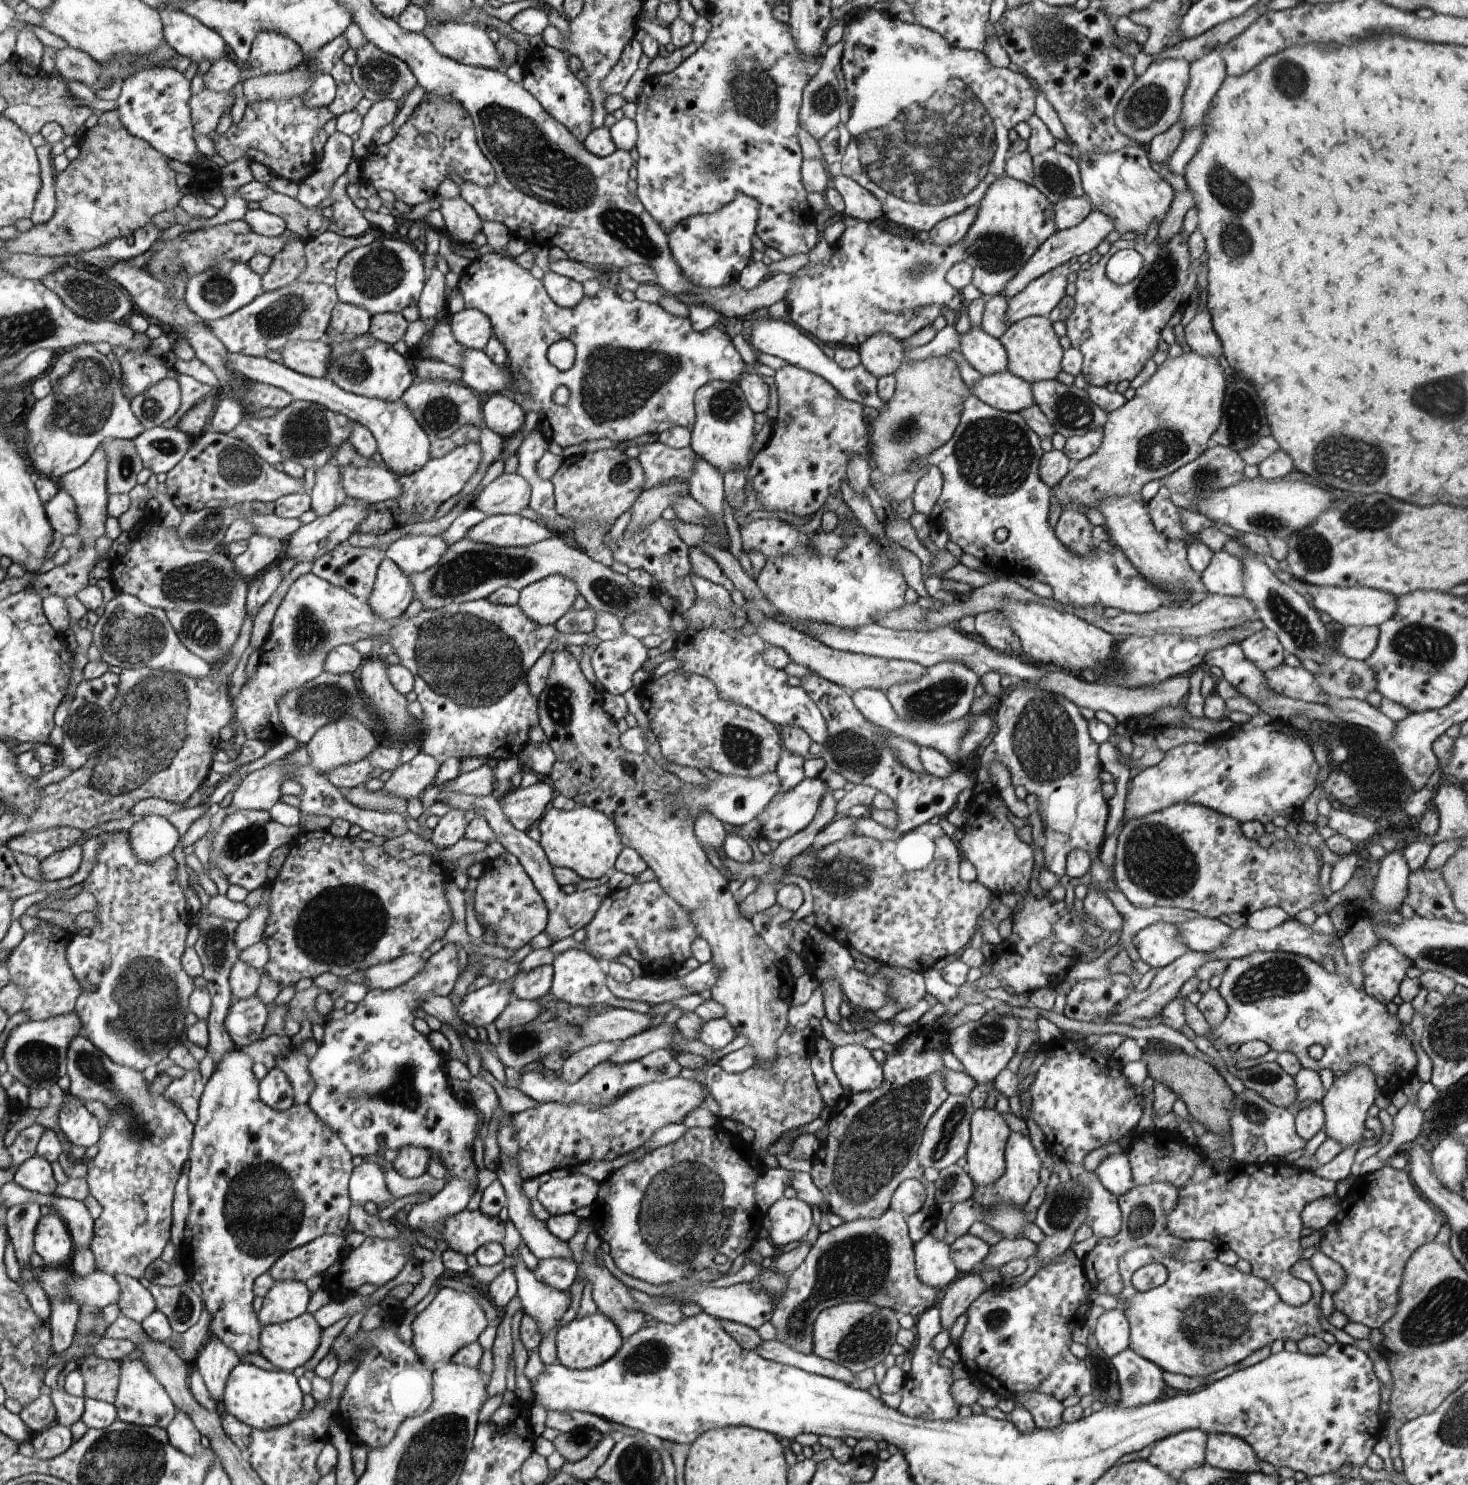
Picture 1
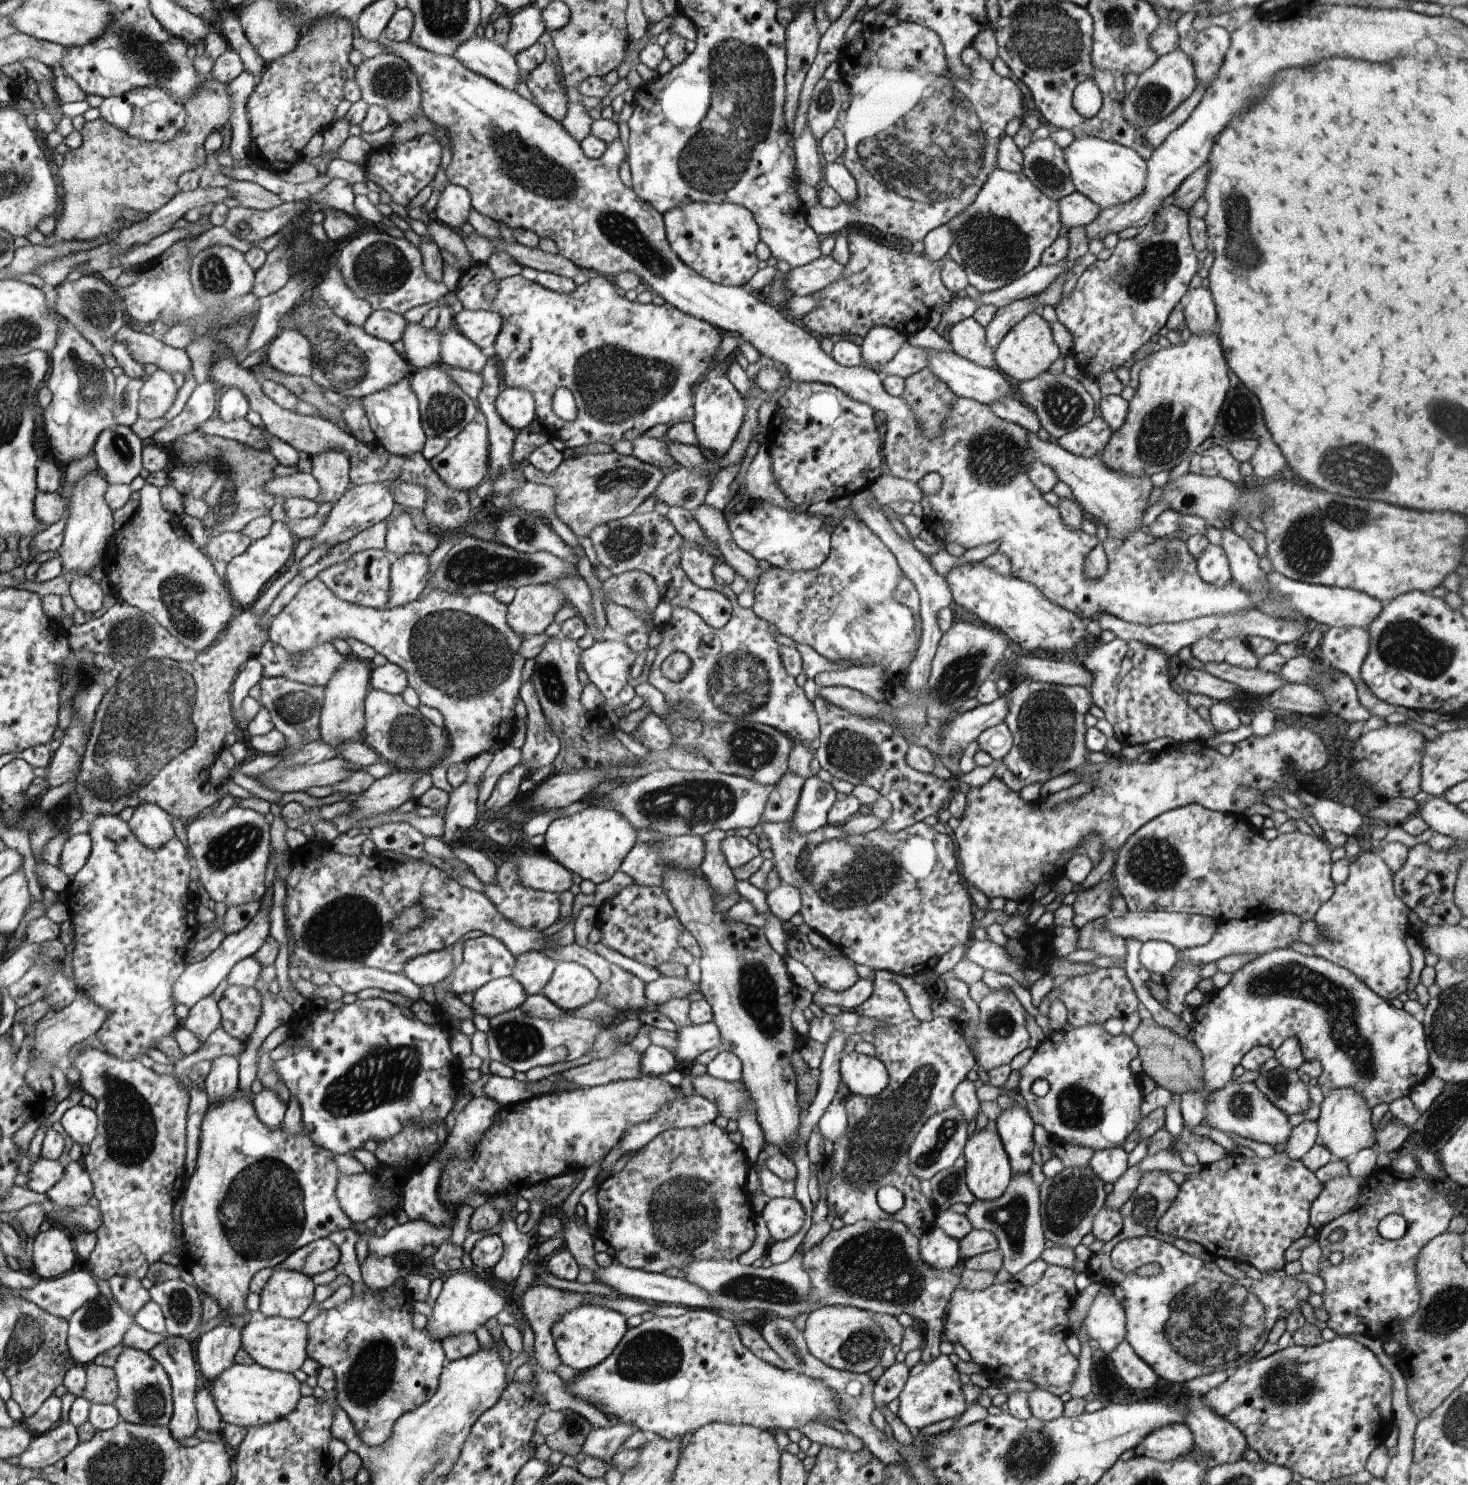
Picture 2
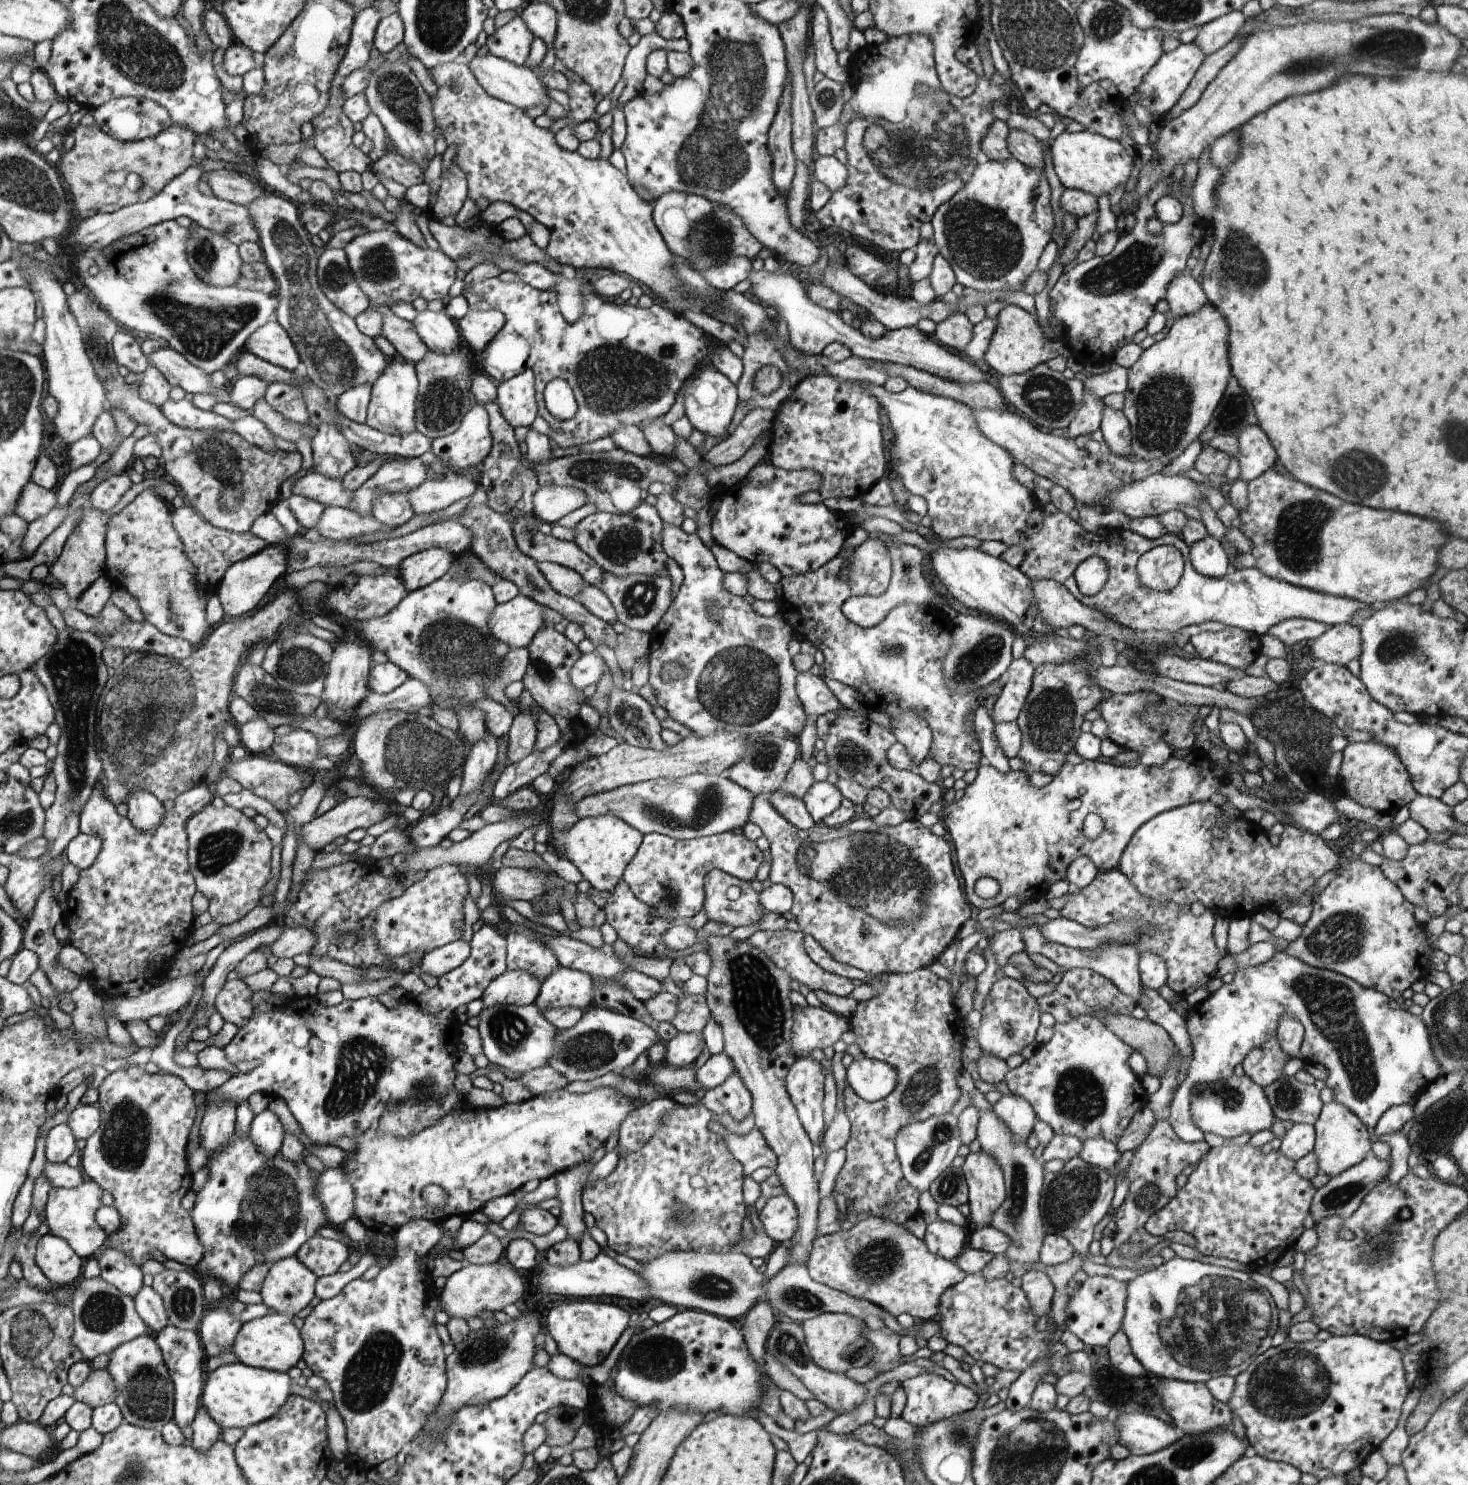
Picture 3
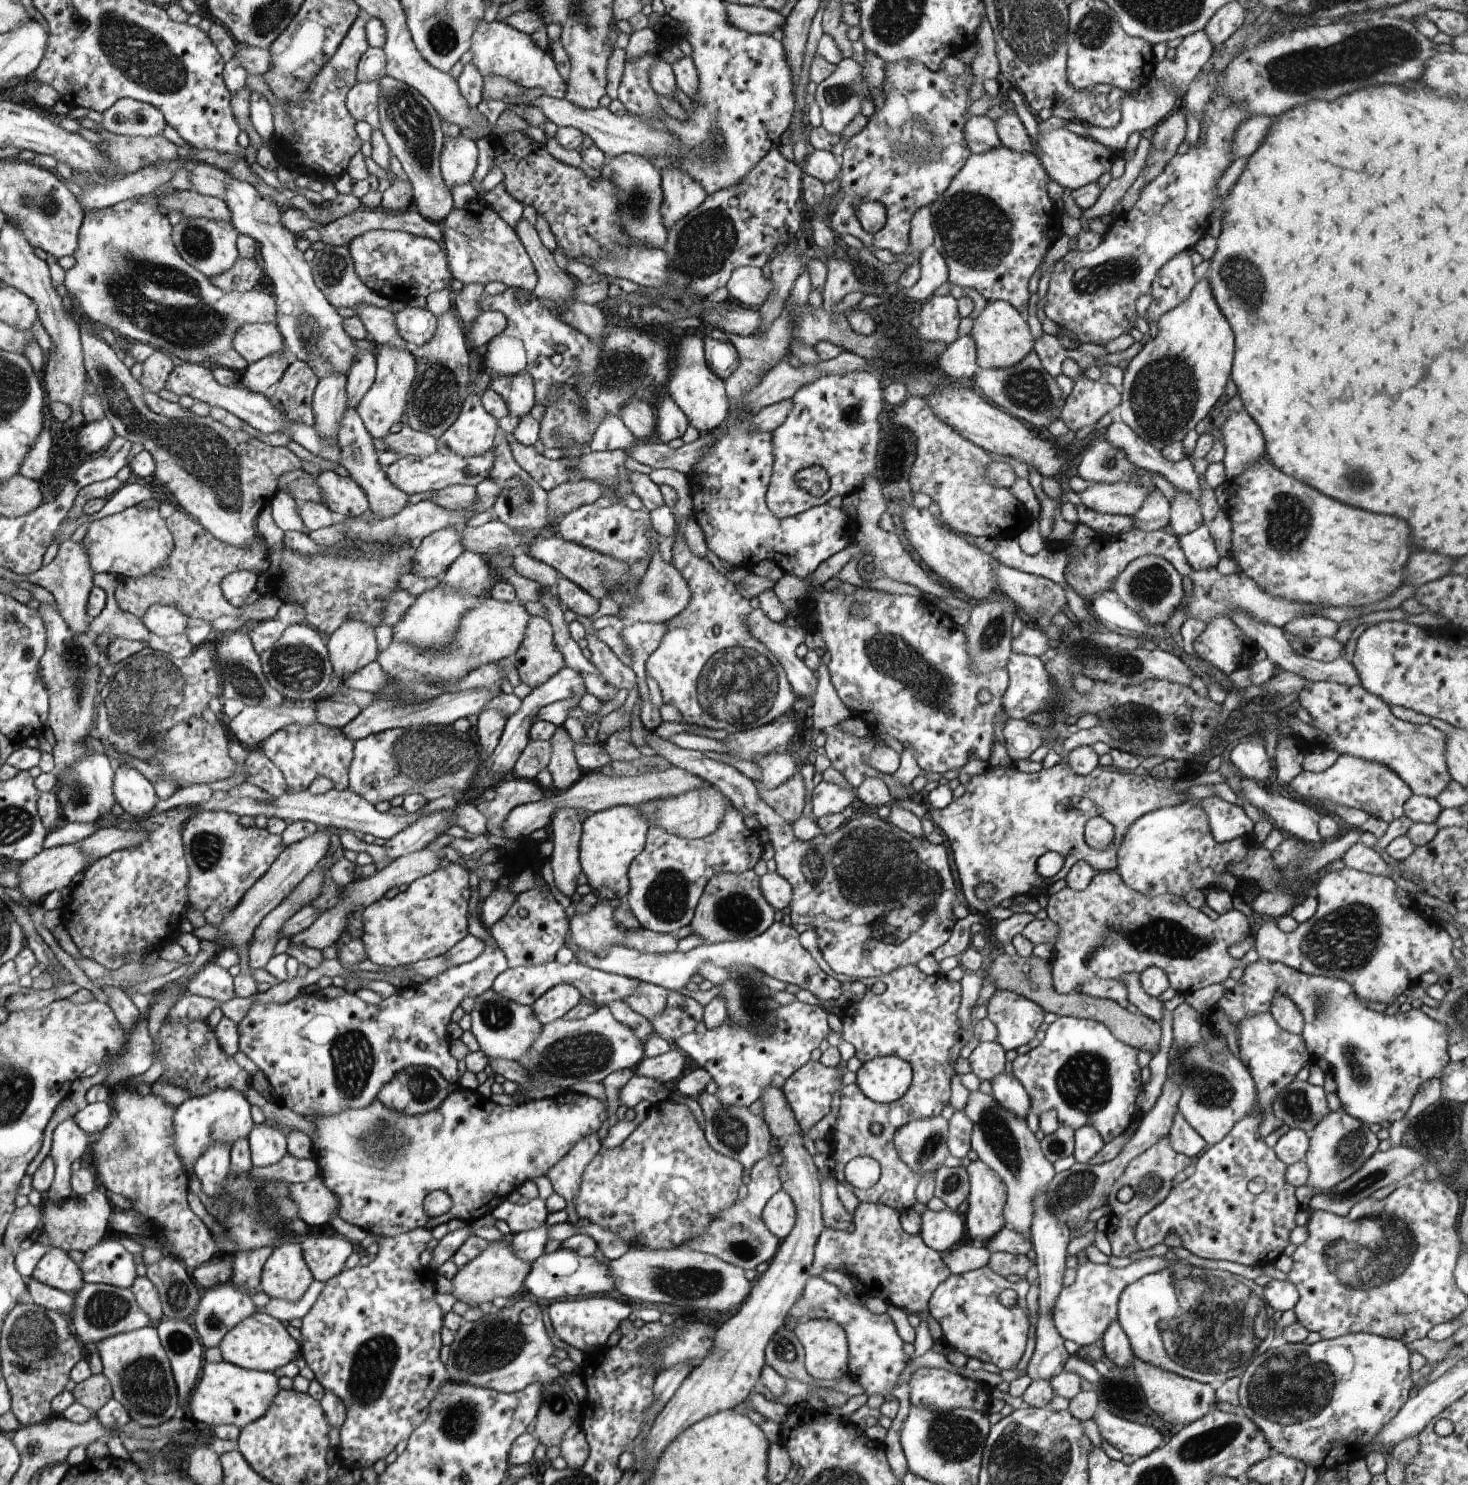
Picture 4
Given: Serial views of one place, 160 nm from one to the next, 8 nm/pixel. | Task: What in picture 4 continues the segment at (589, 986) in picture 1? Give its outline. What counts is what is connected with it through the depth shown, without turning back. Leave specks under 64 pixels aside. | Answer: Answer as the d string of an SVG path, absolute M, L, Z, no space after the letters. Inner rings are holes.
M557 984L534 1001L533 1007L539 1021L547 1025L563 1016L582 1002L582 994L571 984Z

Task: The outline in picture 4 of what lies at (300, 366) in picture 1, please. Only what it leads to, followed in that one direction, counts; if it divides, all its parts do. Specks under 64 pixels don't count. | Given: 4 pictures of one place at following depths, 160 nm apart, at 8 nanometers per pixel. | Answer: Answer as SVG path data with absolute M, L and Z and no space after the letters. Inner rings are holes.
M252 323L244 325L236 332L233 348L249 364L262 361L272 353L282 353L286 349L283 335L274 323Z

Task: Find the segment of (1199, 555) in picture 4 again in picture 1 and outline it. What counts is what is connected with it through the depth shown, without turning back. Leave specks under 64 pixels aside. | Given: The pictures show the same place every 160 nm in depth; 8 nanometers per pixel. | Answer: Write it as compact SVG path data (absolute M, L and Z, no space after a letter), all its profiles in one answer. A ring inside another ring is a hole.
M1222 550L1213 553L1210 564L1200 575L1210 593L1241 597L1245 593L1243 560Z

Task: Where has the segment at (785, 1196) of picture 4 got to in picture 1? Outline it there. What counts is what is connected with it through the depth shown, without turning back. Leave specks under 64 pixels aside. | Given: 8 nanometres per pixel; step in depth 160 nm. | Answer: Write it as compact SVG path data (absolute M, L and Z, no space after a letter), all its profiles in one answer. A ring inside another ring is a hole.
M797 1196L780 1197L766 1215L772 1222L768 1238L776 1248L806 1238L813 1223L812 1207Z

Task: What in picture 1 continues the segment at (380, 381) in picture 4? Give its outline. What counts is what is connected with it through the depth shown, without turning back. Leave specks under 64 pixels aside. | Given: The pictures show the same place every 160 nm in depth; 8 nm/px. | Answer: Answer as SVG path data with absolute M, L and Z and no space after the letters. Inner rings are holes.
M228 352L225 366L238 374L238 376L243 376L246 380L250 380L250 382L254 381L282 387L299 401L320 403L322 406L332 407L332 410L340 411L340 414L346 415L352 422L364 425L375 435L378 451L383 458L384 466L391 469L396 476L416 473L428 461L432 460L430 436L419 425L415 415L408 410L407 405L400 399L388 402L355 395L340 388L328 378L317 379L316 377L297 373L286 365L278 364L267 357L251 357L242 353Z

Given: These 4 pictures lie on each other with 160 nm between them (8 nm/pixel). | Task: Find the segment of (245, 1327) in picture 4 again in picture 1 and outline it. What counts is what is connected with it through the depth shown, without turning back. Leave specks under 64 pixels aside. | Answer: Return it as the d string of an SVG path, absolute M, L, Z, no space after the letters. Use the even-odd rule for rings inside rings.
M312 1314L262 1326L260 1354L283 1371L293 1371L312 1358L320 1344L320 1326Z

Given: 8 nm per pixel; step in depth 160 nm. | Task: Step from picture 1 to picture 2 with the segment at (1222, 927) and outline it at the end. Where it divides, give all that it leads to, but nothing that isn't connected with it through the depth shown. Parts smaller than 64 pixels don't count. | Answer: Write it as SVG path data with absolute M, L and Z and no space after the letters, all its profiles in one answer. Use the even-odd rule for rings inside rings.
M1128 911L1123 915L1108 917L1103 929L1122 938L1133 938L1142 944L1146 941L1166 941L1180 951L1208 944L1217 931L1218 923L1206 915L1191 915L1170 911Z

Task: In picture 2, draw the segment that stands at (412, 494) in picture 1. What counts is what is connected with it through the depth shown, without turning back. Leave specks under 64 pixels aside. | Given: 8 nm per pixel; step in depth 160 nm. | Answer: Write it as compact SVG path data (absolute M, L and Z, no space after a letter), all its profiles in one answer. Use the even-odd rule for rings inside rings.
M479 411L475 420L458 437L449 440L447 447L429 461L430 466L453 491L476 488L486 480L490 470L490 444L487 418Z

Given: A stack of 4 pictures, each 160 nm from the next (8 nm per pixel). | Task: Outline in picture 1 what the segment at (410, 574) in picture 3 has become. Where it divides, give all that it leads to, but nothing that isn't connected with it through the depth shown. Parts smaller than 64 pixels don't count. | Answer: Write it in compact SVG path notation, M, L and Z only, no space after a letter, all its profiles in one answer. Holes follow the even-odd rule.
M385 557L379 564L377 577L367 603L372 612L385 621L404 614L413 601L413 584L401 568Z

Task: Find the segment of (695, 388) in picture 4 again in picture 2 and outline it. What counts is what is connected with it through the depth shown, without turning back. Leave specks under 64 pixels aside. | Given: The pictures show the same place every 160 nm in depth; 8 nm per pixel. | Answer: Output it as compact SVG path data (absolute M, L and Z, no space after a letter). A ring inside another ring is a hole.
M718 372L700 383L696 390L695 401L695 416L692 423L695 427L698 446L710 450L715 456L725 455L730 446L736 442L747 416L744 396L736 390L731 379L724 373Z

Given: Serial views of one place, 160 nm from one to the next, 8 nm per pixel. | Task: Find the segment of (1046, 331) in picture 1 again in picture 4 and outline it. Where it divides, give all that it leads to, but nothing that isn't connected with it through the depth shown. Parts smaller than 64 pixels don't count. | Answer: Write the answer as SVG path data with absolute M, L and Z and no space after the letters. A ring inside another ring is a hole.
M994 301L985 306L984 311L974 321L971 330L977 346L979 369L1008 368L1022 362L1034 349L1034 336L1026 323L1026 318L1009 302Z

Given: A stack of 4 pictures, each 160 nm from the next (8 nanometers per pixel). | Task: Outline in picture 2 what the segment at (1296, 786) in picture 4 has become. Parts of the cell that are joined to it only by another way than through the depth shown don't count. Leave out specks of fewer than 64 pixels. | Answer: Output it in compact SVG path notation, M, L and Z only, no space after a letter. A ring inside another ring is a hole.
M1408 721L1390 723L1379 729L1368 731L1356 742L1354 754L1360 760L1354 764L1354 770L1362 778L1366 778L1374 790L1386 792L1388 798L1392 798L1392 796L1413 798L1421 791L1421 760L1425 740L1418 730L1410 727Z

